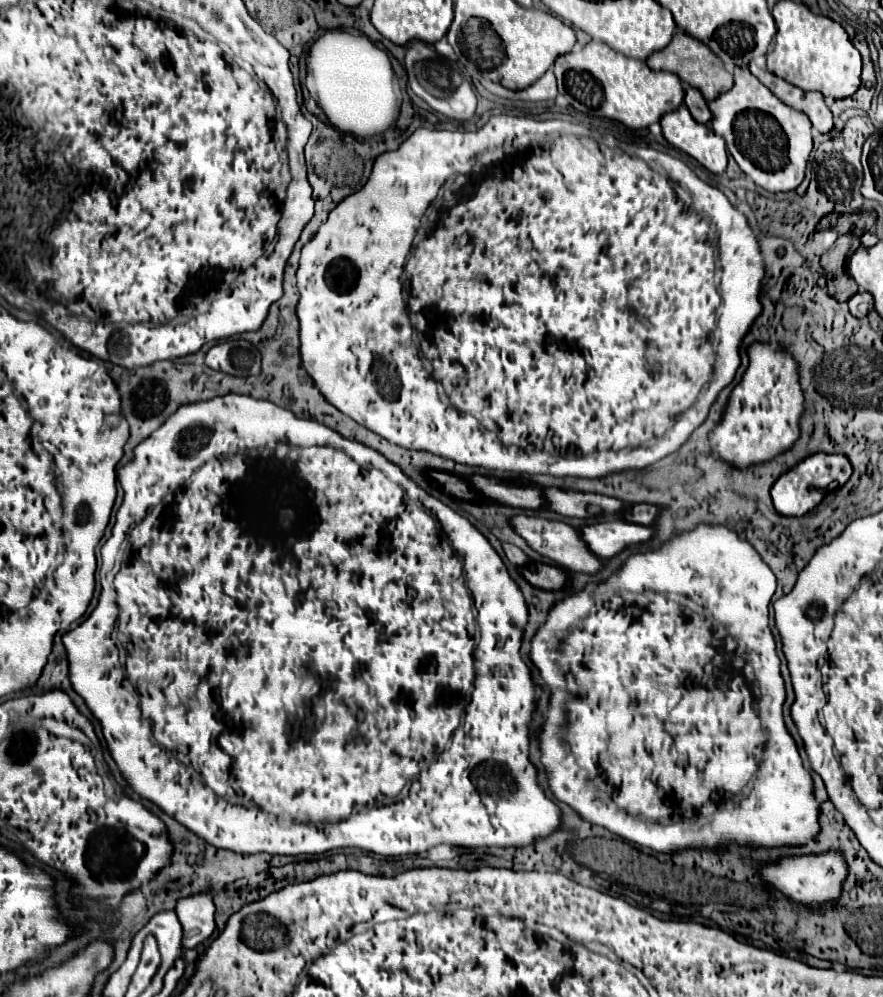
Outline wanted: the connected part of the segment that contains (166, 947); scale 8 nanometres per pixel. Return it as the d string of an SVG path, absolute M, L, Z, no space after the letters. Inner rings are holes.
M168 911L168 913L154 915L152 921L148 923L148 927L144 927L144 929L140 929L140 933L136 933L130 949L136 951L136 947L144 947L146 935L154 935L158 941L158 947L162 953L162 965L158 969L158 975L164 977L168 973L168 969L176 963L176 959L180 959L184 955L182 927L180 927L176 913Z

